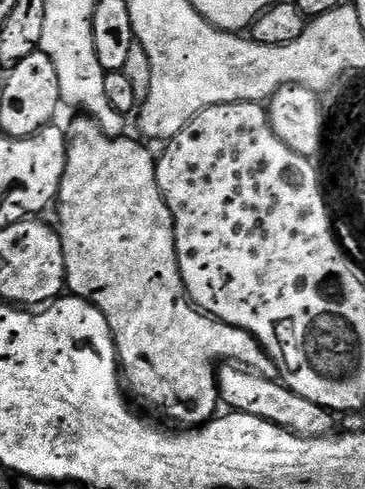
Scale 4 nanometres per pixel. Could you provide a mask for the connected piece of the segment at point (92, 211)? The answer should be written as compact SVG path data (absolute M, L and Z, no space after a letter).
M78 117L71 123L67 131L67 164L65 165L65 177L61 177L59 186L59 223L57 230L61 237L61 245L65 253L65 273L67 274L66 290L79 299L88 299L109 321L111 335L115 338L115 351L119 354L119 366L121 368L121 379L129 388L130 394L144 399L155 411L160 411L167 419L172 419L172 424L182 425L184 428L201 427L210 419L216 418L221 407L219 398L219 380L217 378L217 364L220 361L230 361L249 367L258 375L275 377L280 374L279 367L273 360L271 354L265 350L245 329L229 325L220 319L214 319L206 311L199 310L190 297L187 296L185 281L181 277L181 269L177 261L177 245L175 244L175 226L173 225L173 213L169 205L165 205L165 197L161 197L161 189L157 185L157 173L155 164L157 160L149 153L146 142L132 137L116 137L106 135L97 125L97 121L86 117Z

